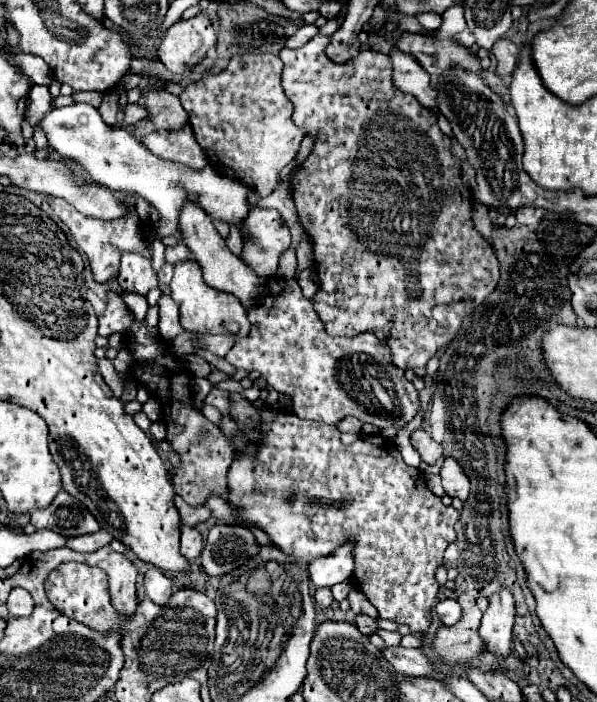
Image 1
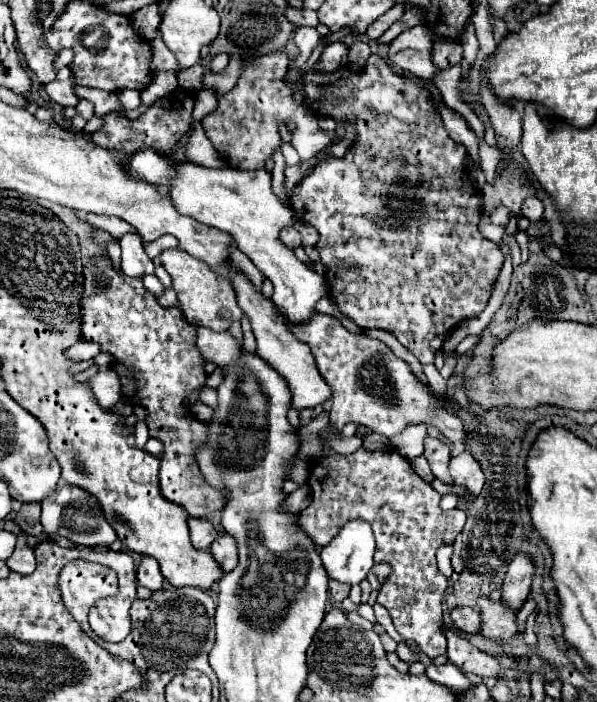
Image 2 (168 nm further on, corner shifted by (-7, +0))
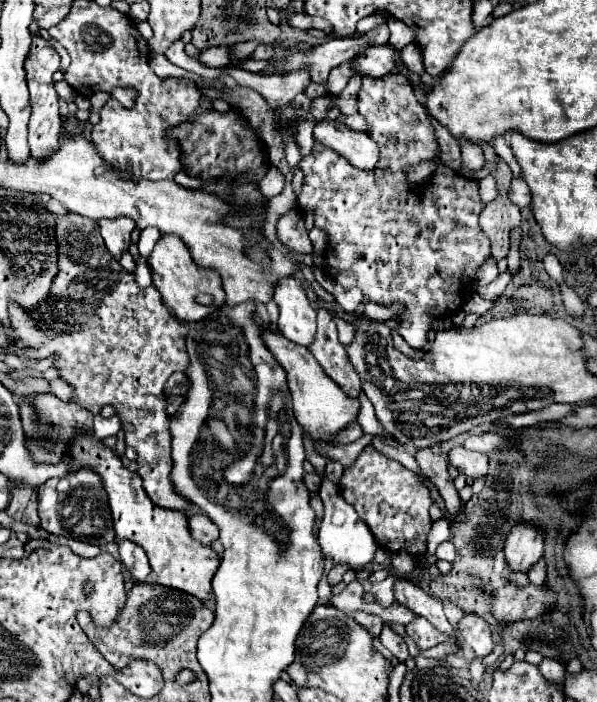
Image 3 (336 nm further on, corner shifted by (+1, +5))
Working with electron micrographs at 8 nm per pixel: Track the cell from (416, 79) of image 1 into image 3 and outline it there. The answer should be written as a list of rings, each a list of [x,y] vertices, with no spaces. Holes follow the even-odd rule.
[[[464,140],[464,142],[460,144],[460,148],[462,148],[462,164],[464,164],[466,168],[470,168],[470,170],[474,170],[474,172],[478,172],[478,170],[484,168],[486,160],[484,160],[484,154],[482,154],[482,148],[480,148],[480,146]]]

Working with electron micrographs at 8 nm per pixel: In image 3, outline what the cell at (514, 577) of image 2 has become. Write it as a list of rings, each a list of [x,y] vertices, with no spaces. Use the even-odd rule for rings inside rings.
[[[516,524],[506,538],[506,562],[512,572],[528,572],[544,554],[544,532],[534,524]]]

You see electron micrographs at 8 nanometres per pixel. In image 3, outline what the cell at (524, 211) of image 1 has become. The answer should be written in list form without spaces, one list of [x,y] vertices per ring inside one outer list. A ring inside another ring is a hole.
[[[520,176],[512,178],[510,190],[508,190],[508,198],[510,198],[510,200],[516,204],[516,206],[520,206],[520,208],[524,208],[524,206],[530,206],[530,202],[532,202],[530,188],[526,186],[526,182],[524,182]]]

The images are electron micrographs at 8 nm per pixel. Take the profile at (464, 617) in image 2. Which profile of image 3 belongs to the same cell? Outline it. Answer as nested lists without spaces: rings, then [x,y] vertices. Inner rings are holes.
[[[466,614],[458,624],[458,632],[462,634],[464,642],[476,652],[478,658],[486,658],[494,650],[492,630],[484,618],[476,614]]]

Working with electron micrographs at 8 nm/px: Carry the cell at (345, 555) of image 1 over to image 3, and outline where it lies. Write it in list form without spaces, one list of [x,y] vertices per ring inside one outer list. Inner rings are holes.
[[[324,480],[320,486],[320,498],[324,502],[324,520],[318,532],[318,542],[322,546],[324,556],[332,556],[334,564],[348,564],[352,570],[364,568],[366,564],[372,562],[374,552],[380,548],[374,534],[370,532],[370,528],[366,526],[366,522],[362,522],[356,514],[356,510],[344,502],[340,488],[336,484],[332,484],[330,480]]]

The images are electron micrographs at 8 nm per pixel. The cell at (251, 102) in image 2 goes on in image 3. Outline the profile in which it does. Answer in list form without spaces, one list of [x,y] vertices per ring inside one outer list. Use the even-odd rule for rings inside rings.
[[[342,120],[318,122],[314,128],[314,138],[342,154],[352,166],[360,170],[372,172],[380,160],[380,150],[372,138],[364,132],[350,130]]]

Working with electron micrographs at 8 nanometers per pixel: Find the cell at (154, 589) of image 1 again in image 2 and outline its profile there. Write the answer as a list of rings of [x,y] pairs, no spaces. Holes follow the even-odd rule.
[[[144,557],[138,567],[138,583],[142,587],[148,587],[150,591],[160,591],[164,587],[164,577],[160,571],[160,565],[152,557]]]

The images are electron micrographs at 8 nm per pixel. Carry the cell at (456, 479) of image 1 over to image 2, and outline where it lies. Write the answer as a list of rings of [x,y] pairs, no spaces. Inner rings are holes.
[[[468,451],[452,457],[450,473],[452,473],[454,485],[464,487],[470,495],[478,495],[484,487],[484,473],[482,473],[478,461]]]

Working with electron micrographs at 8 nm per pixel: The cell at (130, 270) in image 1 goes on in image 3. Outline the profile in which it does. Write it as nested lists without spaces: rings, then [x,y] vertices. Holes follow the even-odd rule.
[[[120,216],[120,218],[114,218],[114,220],[102,218],[102,220],[98,220],[98,226],[100,226],[102,238],[106,242],[106,248],[114,258],[118,258],[124,250],[128,250],[130,234],[136,228],[134,220],[130,220],[126,216]]]

